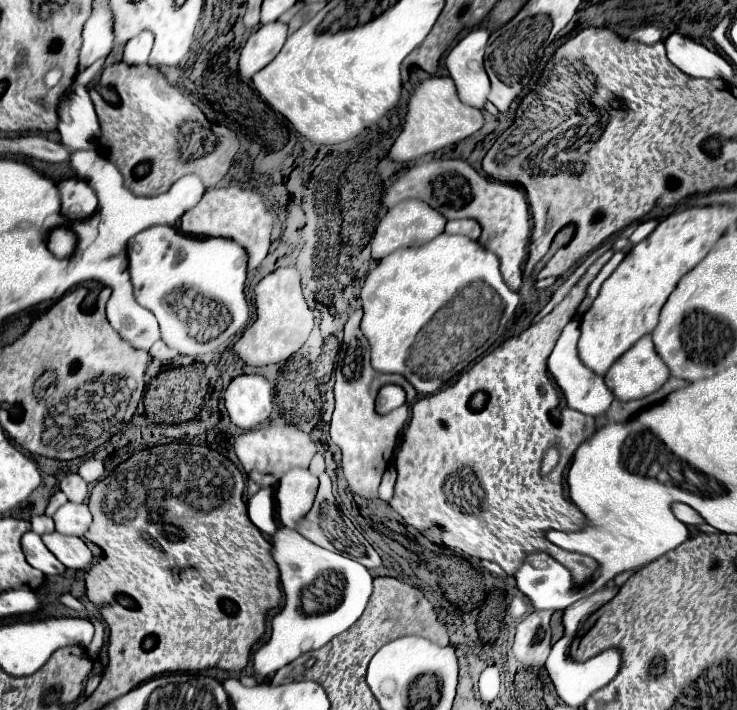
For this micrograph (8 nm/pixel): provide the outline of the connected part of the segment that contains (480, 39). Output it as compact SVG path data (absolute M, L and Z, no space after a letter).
M486 28L472 30L446 58L446 68L460 90L460 98L476 108L482 108L490 94L490 78L484 70L484 48L488 40L490 32Z

